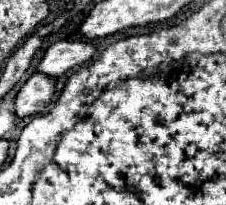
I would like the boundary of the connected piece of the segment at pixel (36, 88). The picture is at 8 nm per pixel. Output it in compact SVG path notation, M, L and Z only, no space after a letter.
M38 72L32 74L16 96L16 116L28 118L40 114L50 104L50 98L54 94L54 84L56 80L52 78L40 76Z

